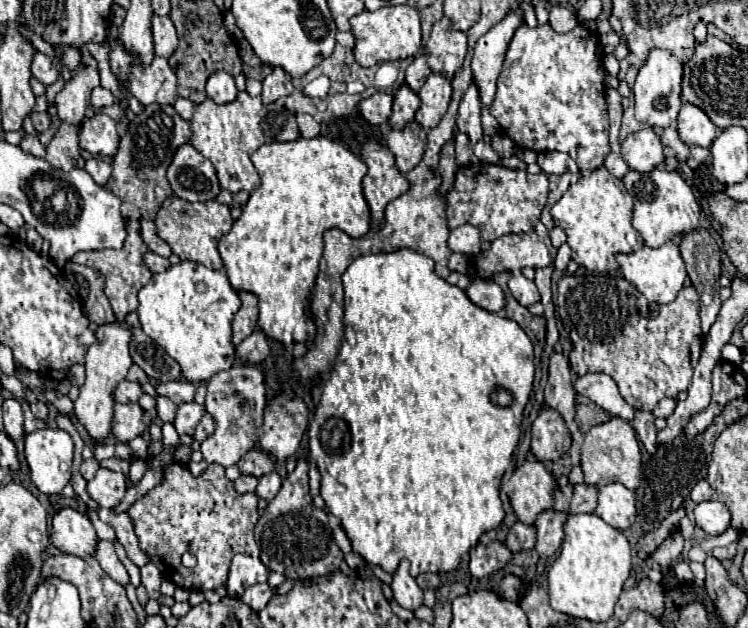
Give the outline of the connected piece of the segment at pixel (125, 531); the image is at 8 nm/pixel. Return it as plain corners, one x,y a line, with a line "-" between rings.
100,510
98,516
100,516
100,520
104,520
106,524
110,524
110,526
116,530
116,538
118,538
118,542
126,548
128,558
130,558
136,566
144,566
144,564
148,562
148,556
146,556
146,554
140,550
140,546
138,546
138,538
136,538
136,534
134,534
134,528
132,528
132,522
130,522
130,518
128,518
128,512
116,516
116,514
112,514
110,510

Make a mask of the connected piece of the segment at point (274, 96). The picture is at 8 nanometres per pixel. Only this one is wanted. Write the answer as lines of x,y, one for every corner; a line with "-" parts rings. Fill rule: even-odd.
274,68
266,78
264,78
264,90
262,90
262,104
270,104
276,102
278,98
290,96
292,94
292,82
288,80
286,72
282,68

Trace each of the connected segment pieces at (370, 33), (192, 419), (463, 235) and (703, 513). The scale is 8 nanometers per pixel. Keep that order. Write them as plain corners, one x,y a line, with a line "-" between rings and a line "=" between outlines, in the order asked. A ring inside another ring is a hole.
384,6
376,12
364,10
362,14
356,14
354,18
350,18
350,26
352,26
352,34
356,36
354,56
360,66
404,60
418,54
422,46
420,18
418,18
418,12
410,6
=
188,402
188,404
180,404
178,406
178,412
176,412
176,420
174,420
174,428
180,436
184,434
194,434
202,414
204,414
204,406
196,404
196,402
=
472,224
458,226
450,230
448,246
452,252
462,252
468,256
478,256
480,254
480,232
=
720,500
700,502
694,508
694,520
708,536
718,536
730,526
730,510

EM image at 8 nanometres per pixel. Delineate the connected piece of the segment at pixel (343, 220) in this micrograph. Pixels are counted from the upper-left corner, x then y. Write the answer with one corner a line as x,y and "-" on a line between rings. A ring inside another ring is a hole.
322,136
310,140
298,138
284,144
264,144
252,154
252,164
258,170
262,184
250,194
250,200
242,208
242,216
234,222
232,230
220,238
220,256
224,260
230,284
236,290
246,290
258,296
258,326
266,336
284,344
313,341
316,326
306,316
304,302
310,296
320,270
322,234
330,228
338,228
352,238
362,238
370,230
370,208
362,194
362,178
366,176
368,168
348,148

